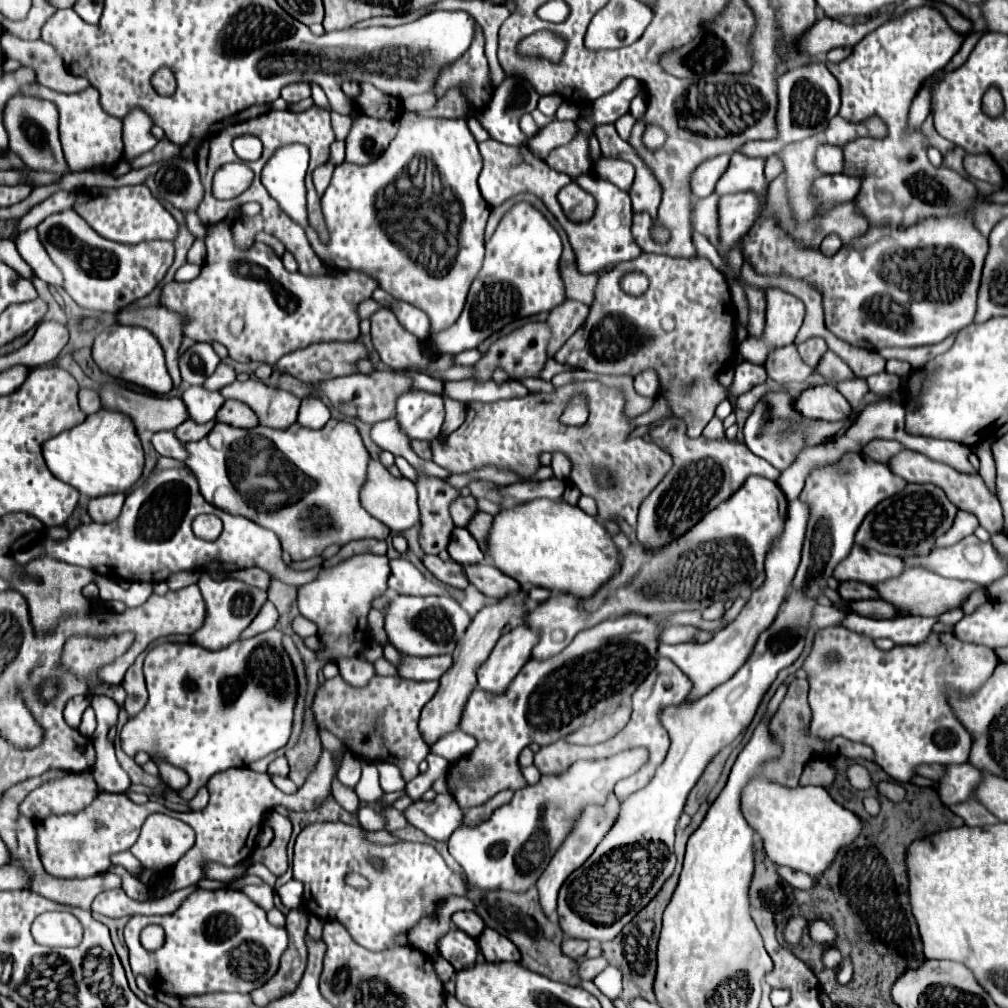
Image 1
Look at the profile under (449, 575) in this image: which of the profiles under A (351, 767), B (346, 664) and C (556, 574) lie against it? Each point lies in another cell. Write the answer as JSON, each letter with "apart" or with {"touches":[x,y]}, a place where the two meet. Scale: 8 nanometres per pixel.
{"A":"apart","B":"apart","C":"apart"}

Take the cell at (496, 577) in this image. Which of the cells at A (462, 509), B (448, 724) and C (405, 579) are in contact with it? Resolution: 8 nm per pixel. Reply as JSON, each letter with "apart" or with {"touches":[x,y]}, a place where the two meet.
{"A":"apart","B":{"touches":[512,594]},"C":"apart"}

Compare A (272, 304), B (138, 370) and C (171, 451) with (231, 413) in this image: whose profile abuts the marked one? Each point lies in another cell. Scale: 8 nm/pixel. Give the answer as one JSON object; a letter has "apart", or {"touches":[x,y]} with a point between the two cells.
{"A":"apart","B":"apart","C":"apart"}

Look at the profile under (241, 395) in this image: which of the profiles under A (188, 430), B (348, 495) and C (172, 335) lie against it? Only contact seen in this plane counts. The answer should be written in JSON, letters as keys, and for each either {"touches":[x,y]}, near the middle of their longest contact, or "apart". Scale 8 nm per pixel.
{"A":"apart","B":{"touches":[277,429]},"C":"apart"}

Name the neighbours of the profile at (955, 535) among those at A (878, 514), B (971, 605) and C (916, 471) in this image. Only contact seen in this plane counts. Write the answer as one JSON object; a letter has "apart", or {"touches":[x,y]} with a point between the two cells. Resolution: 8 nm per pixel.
{"A":{"touches":[950,527]},"B":"apart","C":{"touches":[971,513]}}

